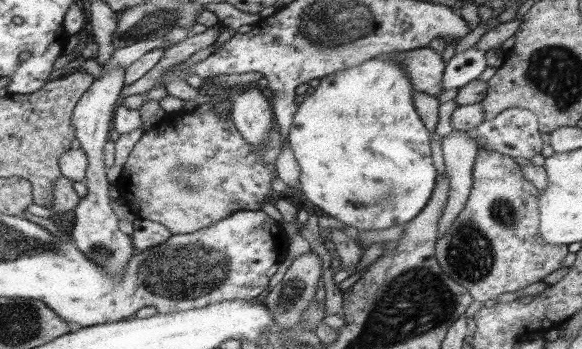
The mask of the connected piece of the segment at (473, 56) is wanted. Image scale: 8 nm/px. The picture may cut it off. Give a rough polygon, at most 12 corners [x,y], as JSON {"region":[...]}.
{"region":[[473,47],[445,61],[443,87],[461,89],[487,65],[485,51]]}

